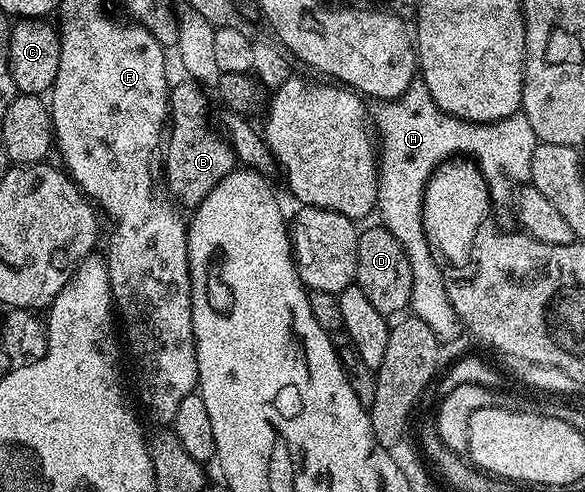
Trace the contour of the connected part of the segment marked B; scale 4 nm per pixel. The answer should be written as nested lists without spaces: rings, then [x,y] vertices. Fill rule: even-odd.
[[[182,80],[176,85],[174,82],[169,89],[169,132],[165,137],[167,189],[180,206],[194,207],[203,202],[205,195],[209,195],[225,175],[237,168],[237,158],[231,150],[231,142],[220,136],[217,129],[215,134],[211,126],[204,86],[194,80]]]

